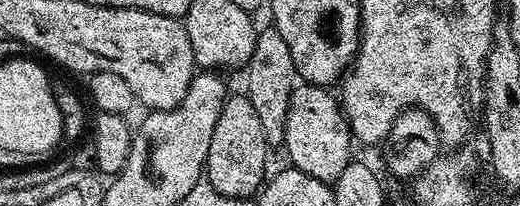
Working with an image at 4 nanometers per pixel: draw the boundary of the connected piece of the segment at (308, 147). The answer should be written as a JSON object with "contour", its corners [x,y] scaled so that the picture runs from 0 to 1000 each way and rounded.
{"contour":[[[579,398],[563,432],[542,714],[554,728],[552,786],[581,840],[596,840],[596,859],[612,859],[612,879],[633,898],[658,859],[658,820],[681,772],[681,680],[656,505],[633,427]]]}

